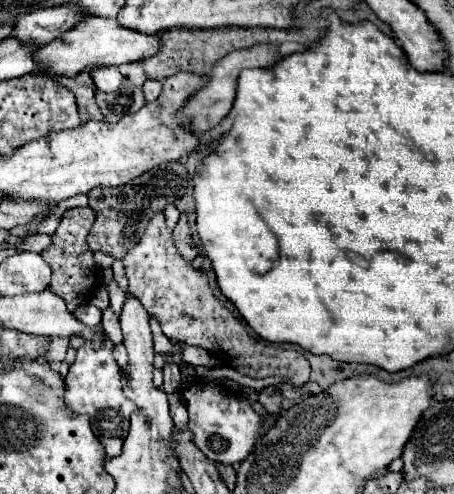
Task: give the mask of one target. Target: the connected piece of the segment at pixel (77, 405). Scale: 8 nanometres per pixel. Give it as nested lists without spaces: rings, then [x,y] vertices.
[[[104,340],[100,350],[94,350],[90,342],[86,342],[76,352],[76,362],[70,366],[70,372],[64,380],[66,384],[66,406],[74,414],[88,414],[92,430],[96,438],[102,442],[106,456],[118,456],[122,452],[124,438],[128,436],[130,414],[138,410],[138,406],[122,396],[122,382],[120,382],[120,368],[112,358],[114,344]]]

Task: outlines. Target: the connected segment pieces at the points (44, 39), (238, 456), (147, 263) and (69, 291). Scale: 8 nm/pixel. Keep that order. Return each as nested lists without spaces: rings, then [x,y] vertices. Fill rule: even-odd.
[[[74,4],[58,8],[42,8],[38,12],[30,12],[18,18],[12,36],[20,38],[22,42],[32,42],[36,46],[48,44],[50,40],[62,36],[62,32],[68,32],[68,28],[72,28],[82,20],[84,16],[74,8]]]
[[[202,380],[190,384],[190,388],[184,390],[184,400],[188,402],[186,404],[190,414],[188,426],[194,432],[194,442],[212,462],[234,466],[246,460],[246,454],[254,450],[254,442],[264,422],[262,416],[254,412],[248,400],[230,396],[218,384],[204,384]]]
[[[156,214],[150,220],[144,238],[124,256],[124,262],[126,276],[130,280],[128,292],[136,296],[146,312],[160,322],[162,332],[170,340],[200,346],[216,356],[222,364],[250,378],[286,376],[294,386],[308,382],[310,362],[302,352],[274,348],[252,338],[246,326],[214,296],[208,276],[190,262],[182,260],[182,254],[174,248],[172,230],[166,226],[164,214]]]
[[[90,206],[66,210],[56,232],[52,234],[52,244],[46,250],[42,250],[42,258],[52,268],[50,290],[66,300],[66,306],[70,312],[74,312],[80,304],[88,302],[92,298],[96,286],[98,286],[100,268],[94,262],[92,250],[86,244],[86,236],[94,224],[94,218],[96,218],[96,212]]]

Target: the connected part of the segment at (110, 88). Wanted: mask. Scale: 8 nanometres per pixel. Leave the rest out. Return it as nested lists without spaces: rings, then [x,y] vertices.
[[[108,66],[92,68],[90,76],[92,76],[96,88],[102,92],[116,92],[122,82],[122,74],[118,72],[118,68],[108,68]]]

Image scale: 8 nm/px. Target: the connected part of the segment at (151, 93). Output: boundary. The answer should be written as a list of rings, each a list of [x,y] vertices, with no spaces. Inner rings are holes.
[[[146,80],[144,82],[144,96],[148,102],[156,100],[160,96],[160,92],[162,92],[162,82],[158,82],[158,80]]]

